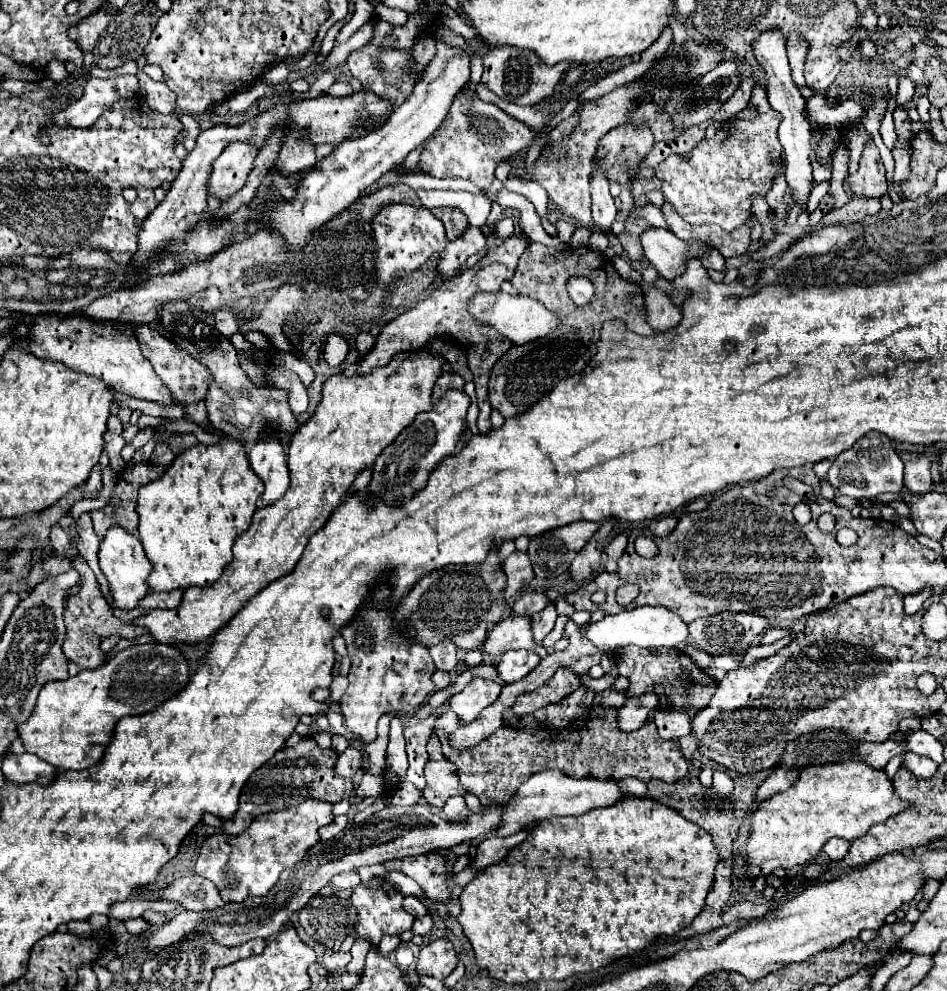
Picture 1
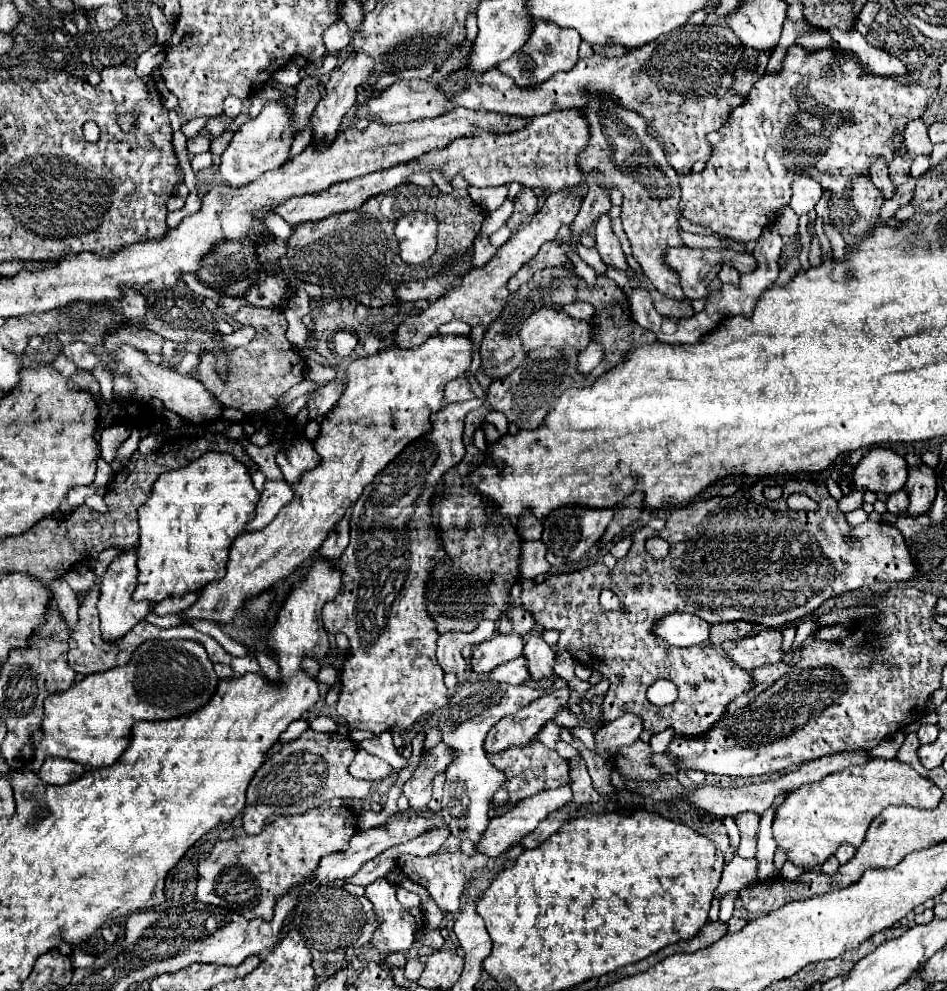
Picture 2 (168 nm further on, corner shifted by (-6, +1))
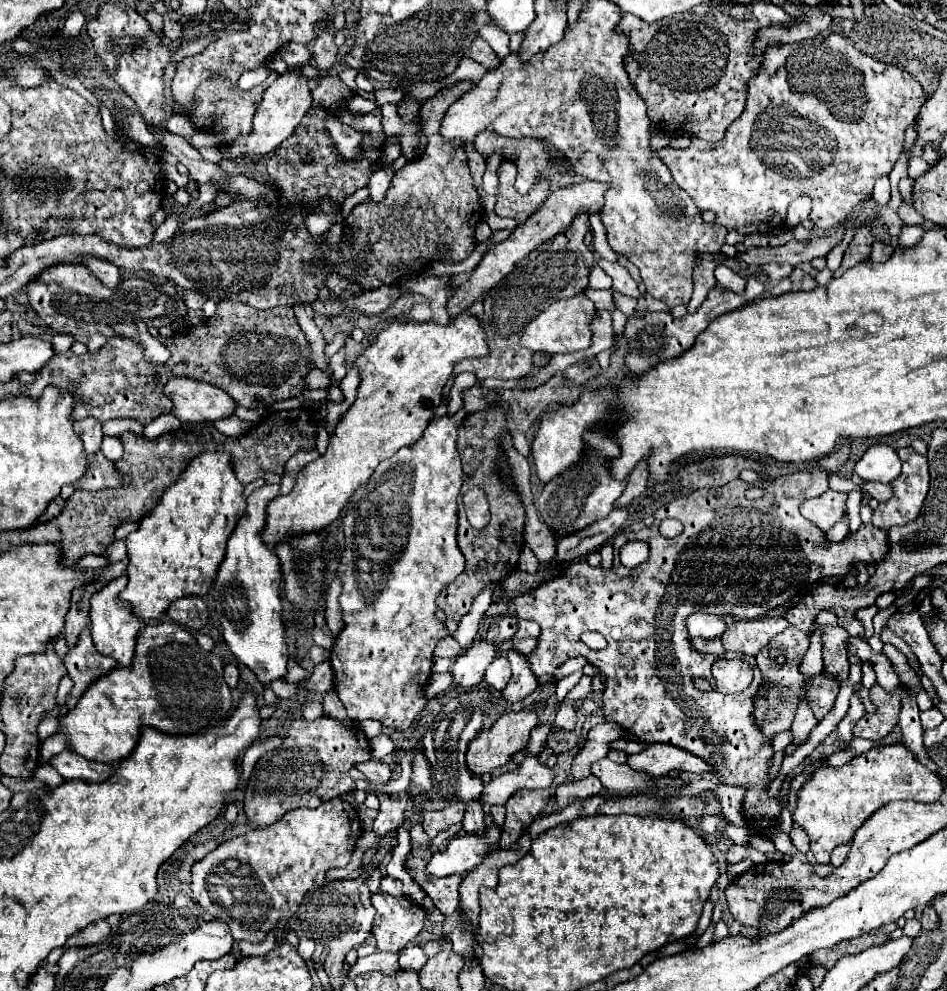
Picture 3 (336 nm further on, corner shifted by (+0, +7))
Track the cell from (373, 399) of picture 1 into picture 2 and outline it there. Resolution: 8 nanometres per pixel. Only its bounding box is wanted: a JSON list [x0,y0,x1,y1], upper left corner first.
[182,335,472,625]

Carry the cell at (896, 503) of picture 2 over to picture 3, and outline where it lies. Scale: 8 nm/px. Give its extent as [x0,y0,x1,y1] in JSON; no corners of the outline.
[862,483,892,503]

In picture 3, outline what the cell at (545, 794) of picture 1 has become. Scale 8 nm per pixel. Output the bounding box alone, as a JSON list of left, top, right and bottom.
[426,825,500,877]

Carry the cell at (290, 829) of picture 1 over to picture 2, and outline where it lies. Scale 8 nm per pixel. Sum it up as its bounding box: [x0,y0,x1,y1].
[196,799,358,919]

